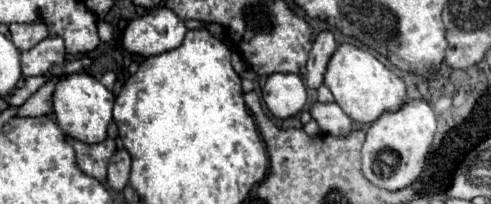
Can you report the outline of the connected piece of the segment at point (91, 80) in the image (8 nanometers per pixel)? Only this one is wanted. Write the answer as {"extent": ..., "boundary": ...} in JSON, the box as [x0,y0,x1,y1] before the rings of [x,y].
{"extent":[52,72,114,144],"boundary":[[[86,72],[66,74],[64,78],[58,80],[52,92],[52,110],[56,114],[58,126],[64,130],[66,136],[86,144],[96,144],[106,138],[106,128],[112,122],[112,106],[114,106],[112,92],[100,80]]]}

